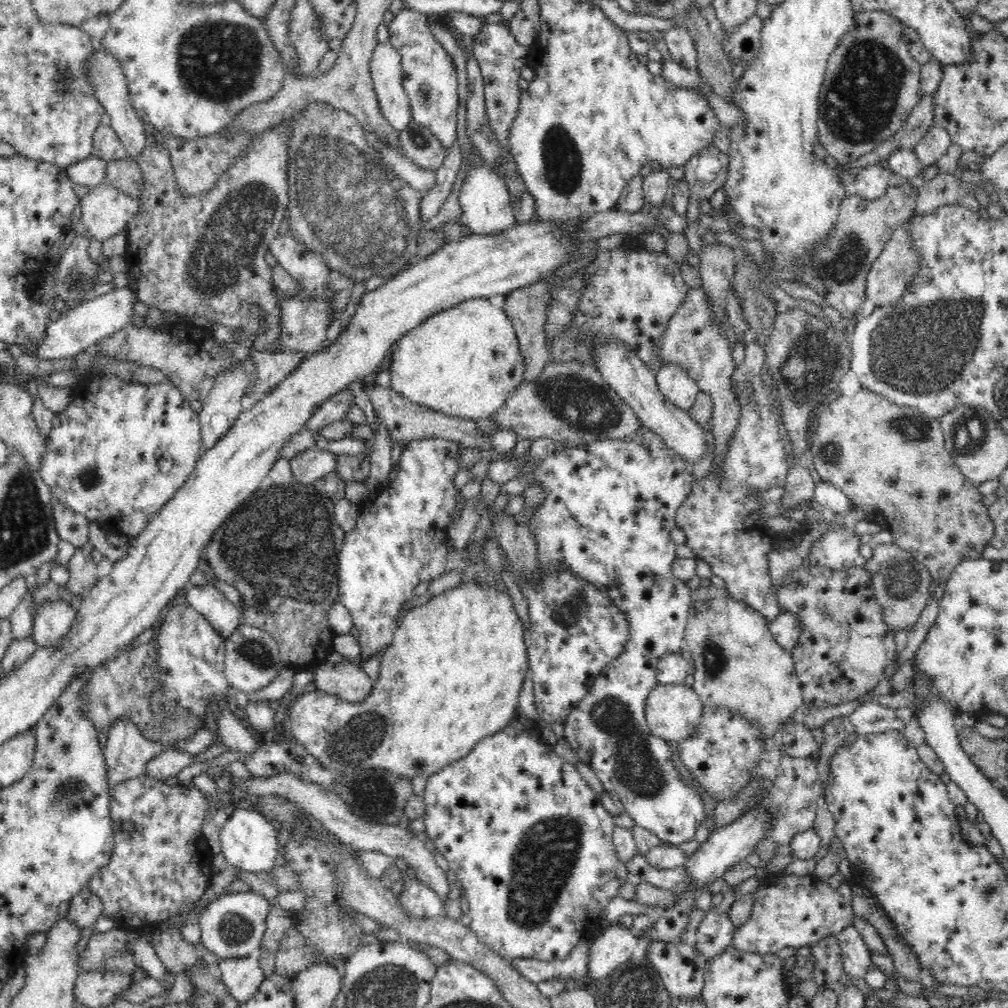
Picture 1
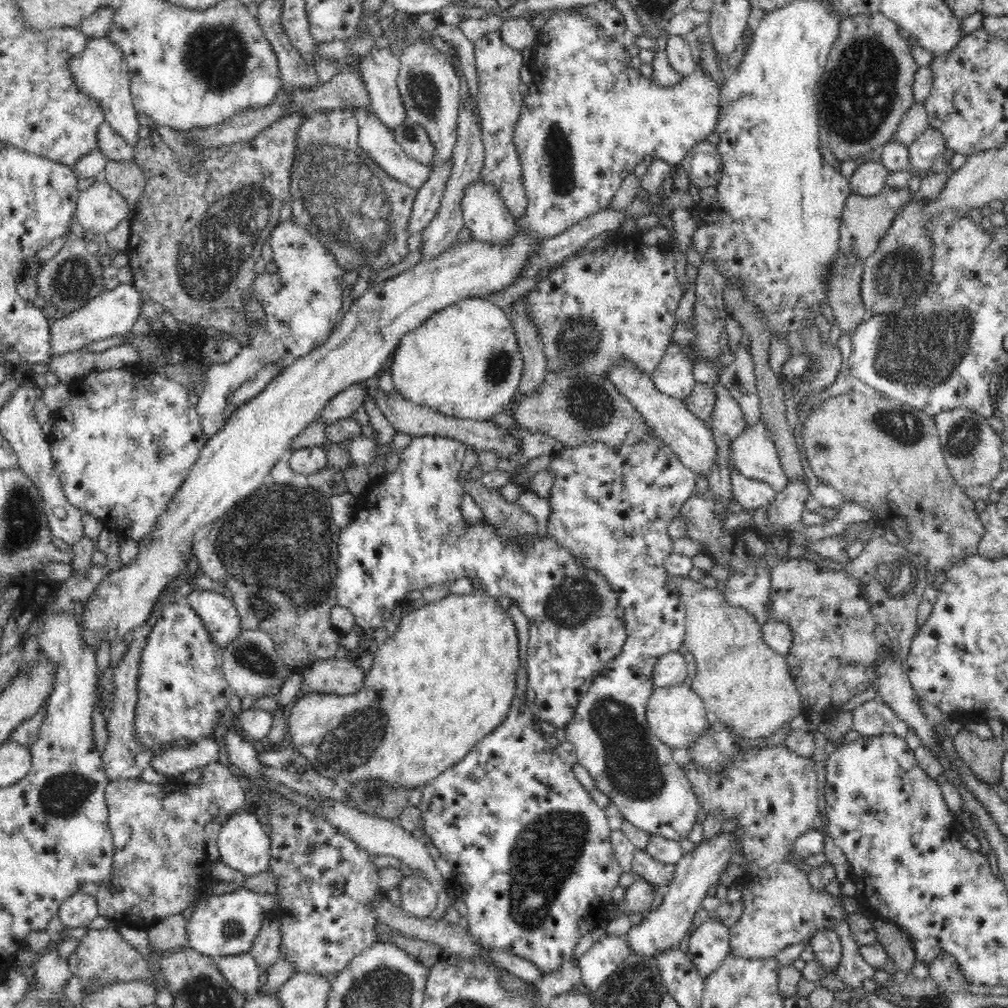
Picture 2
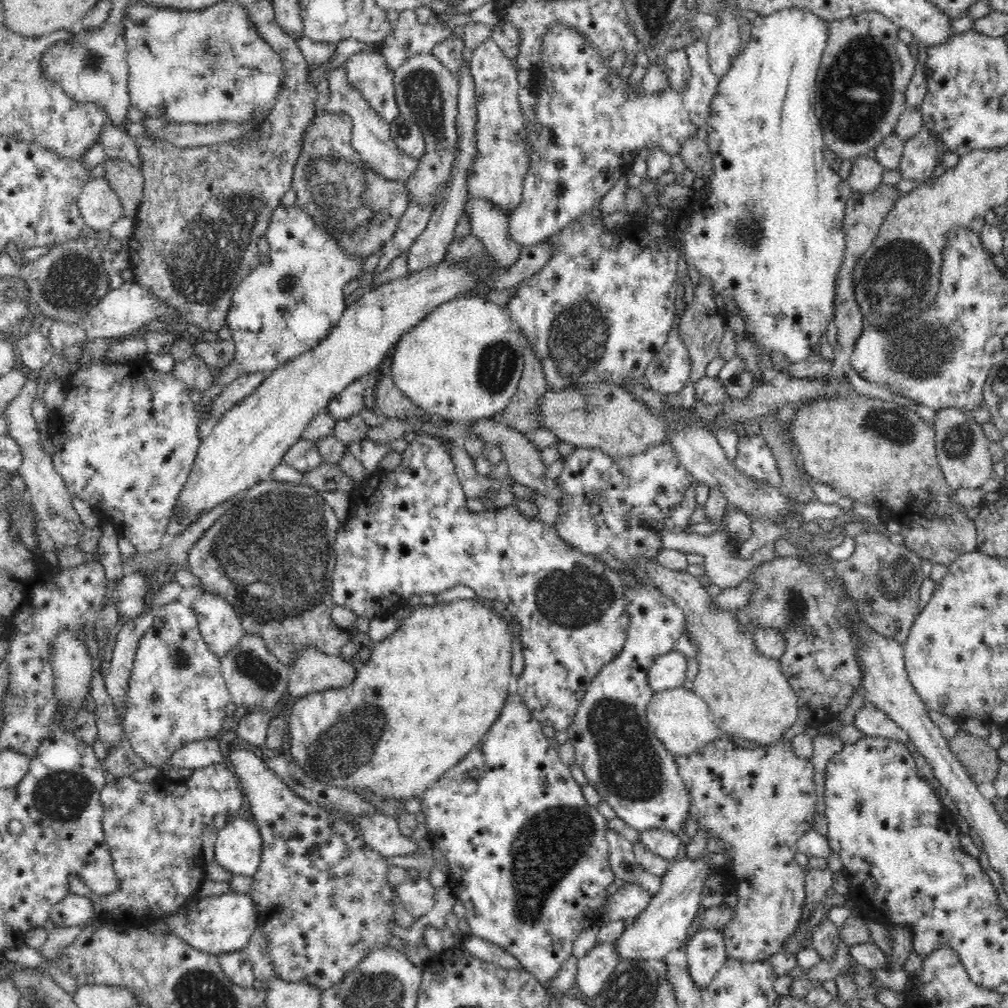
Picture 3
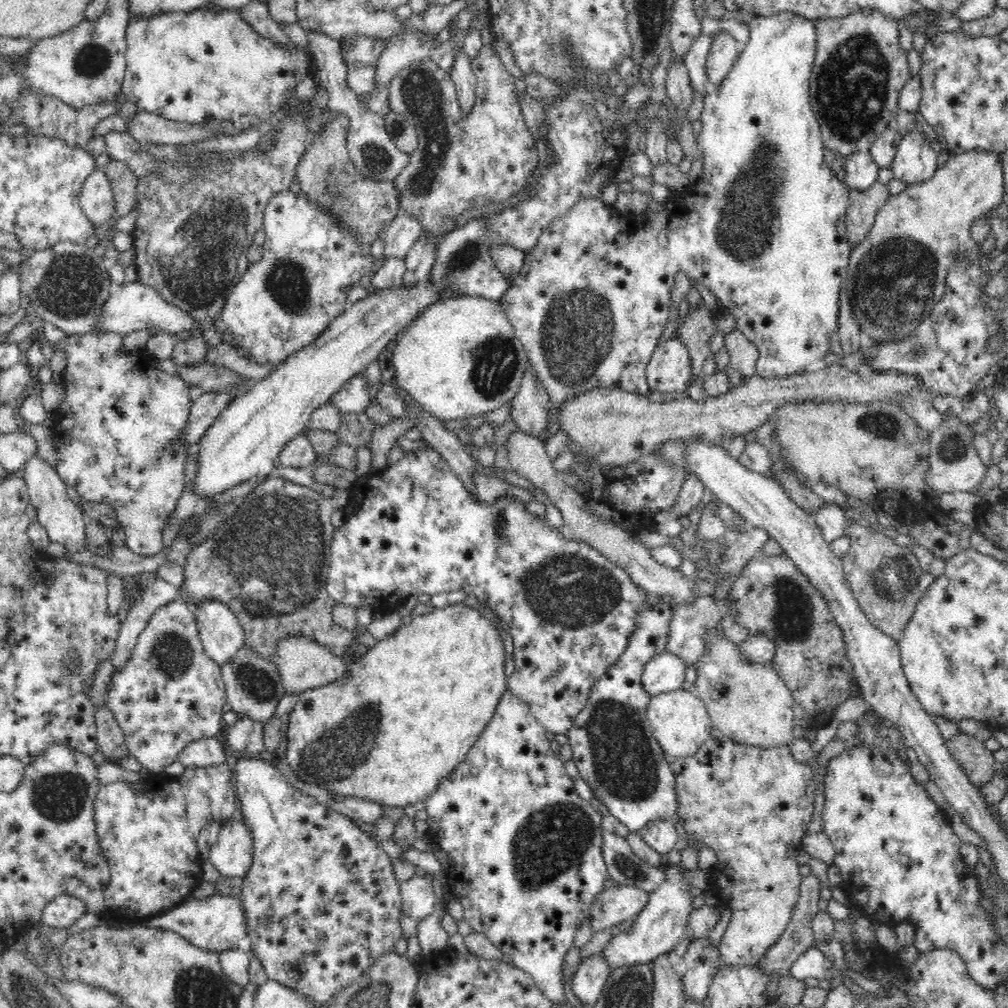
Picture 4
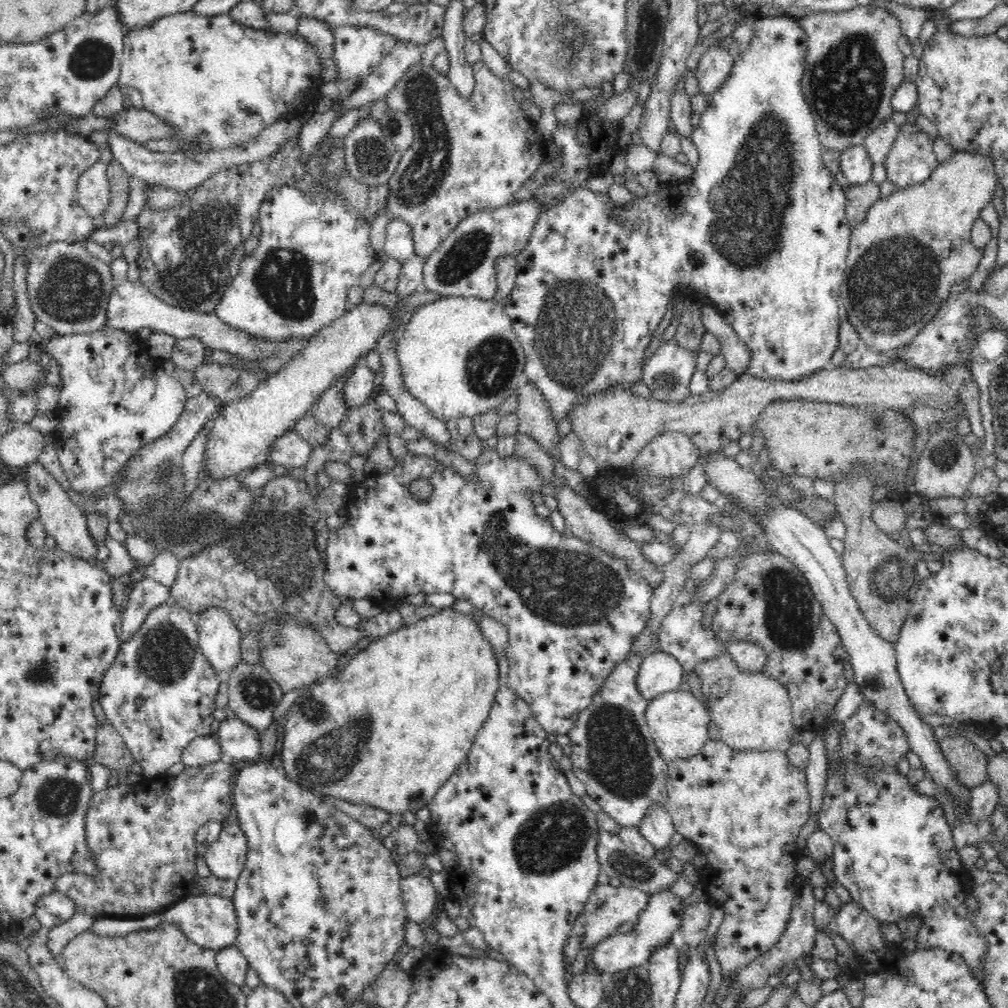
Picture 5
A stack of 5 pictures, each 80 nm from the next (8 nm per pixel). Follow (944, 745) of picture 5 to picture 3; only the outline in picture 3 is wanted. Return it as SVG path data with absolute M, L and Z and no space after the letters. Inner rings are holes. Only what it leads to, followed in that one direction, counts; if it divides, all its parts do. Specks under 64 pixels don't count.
M960 730L949 740L949 748L977 785L996 780L1001 761L998 750L992 749L987 740Z

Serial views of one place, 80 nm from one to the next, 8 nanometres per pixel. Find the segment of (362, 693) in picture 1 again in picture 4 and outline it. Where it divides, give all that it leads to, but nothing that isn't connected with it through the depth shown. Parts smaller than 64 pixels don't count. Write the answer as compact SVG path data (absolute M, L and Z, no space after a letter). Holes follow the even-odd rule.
M288 635L278 641L275 653L269 657L278 669L284 689L289 694L300 694L324 684L332 684L348 673L347 663L339 656L332 654L324 645L304 635Z

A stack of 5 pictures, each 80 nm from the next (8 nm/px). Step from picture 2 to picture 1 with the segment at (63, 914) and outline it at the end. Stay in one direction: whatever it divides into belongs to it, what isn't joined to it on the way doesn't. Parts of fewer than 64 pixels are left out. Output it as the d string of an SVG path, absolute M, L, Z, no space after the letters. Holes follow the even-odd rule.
M85 888L70 899L65 916L82 929L93 926L103 915L103 902L99 897L96 892L90 892L88 888Z

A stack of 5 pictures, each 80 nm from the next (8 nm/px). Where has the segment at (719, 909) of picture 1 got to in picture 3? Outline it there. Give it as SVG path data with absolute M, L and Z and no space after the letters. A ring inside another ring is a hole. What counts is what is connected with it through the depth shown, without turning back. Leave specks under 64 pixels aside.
M718 928L702 929L687 939L685 953L690 976L702 991L726 964L728 953L723 932L718 931Z

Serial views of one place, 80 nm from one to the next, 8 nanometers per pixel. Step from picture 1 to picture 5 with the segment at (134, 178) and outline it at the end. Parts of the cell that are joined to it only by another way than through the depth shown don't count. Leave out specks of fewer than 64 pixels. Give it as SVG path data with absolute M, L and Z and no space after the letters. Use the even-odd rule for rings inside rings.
M116 160L107 164L107 175L110 181L110 204L104 210L104 222L110 228L110 226L116 226L120 222L126 210L131 176Z

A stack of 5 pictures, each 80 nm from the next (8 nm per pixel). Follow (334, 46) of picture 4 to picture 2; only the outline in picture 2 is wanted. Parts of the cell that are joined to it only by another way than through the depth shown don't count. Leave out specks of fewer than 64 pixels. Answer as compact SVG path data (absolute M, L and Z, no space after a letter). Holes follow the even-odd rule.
M360 107L359 109L354 109L352 111L358 121L358 142L364 149L364 152L366 152L366 154L370 154L372 160L375 160L376 164L378 164L380 168L383 168L388 176L406 183L409 187L416 190L422 188L422 185L431 175L431 167L410 158L402 150L402 147L398 144L398 142L396 142L393 131L384 125L384 123L382 123L382 121L374 113L368 112L368 109L364 109L364 107Z

